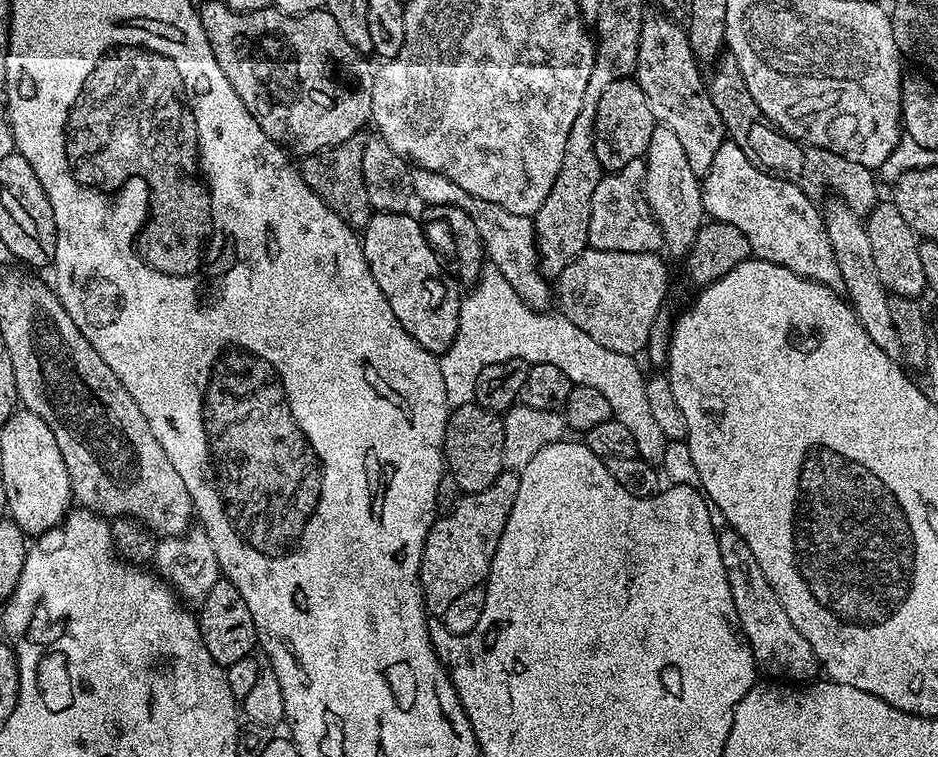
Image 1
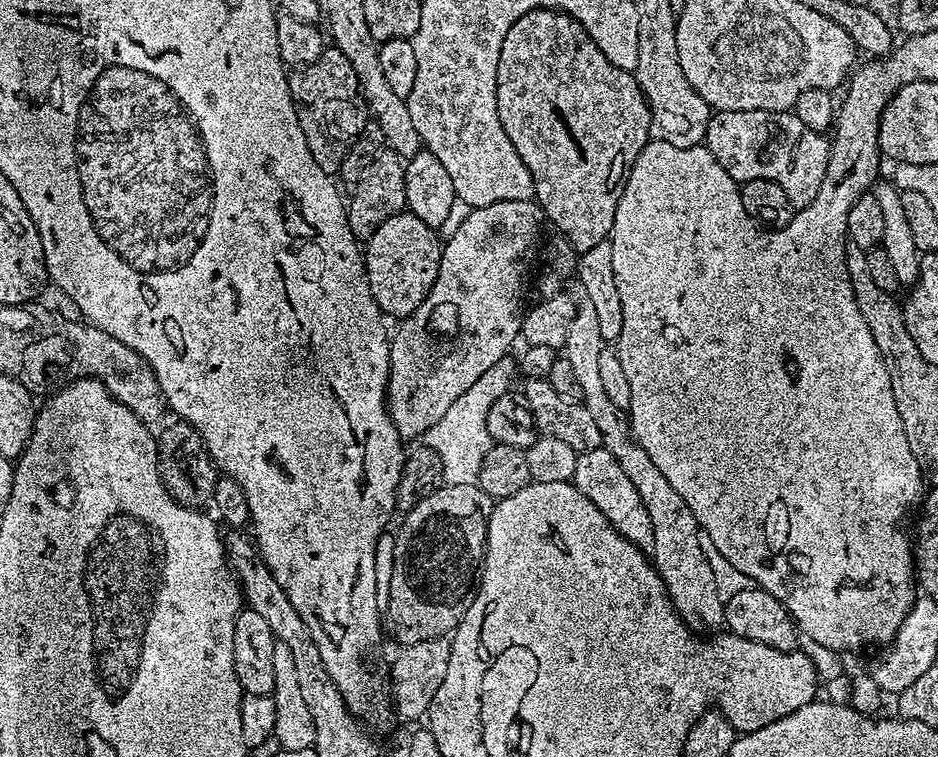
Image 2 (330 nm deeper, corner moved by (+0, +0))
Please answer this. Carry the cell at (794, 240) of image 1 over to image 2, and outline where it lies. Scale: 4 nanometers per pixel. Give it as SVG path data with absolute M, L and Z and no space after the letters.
M770 110L713 111L708 119L703 147L714 154L716 161L737 182L766 178L782 186L793 209L810 206L822 190L822 178L826 178L826 162L830 140L823 132L802 126L795 111L771 112Z

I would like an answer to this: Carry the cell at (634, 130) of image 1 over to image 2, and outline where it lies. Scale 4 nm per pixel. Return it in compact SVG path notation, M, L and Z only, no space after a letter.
M535 8L522 14L522 18L518 18L518 22L514 22L510 30L506 30L506 38L502 38L502 54L498 58L498 78L496 79L496 105L498 106L498 122L502 122L502 130L506 130L506 138L510 138L514 150L518 150L518 158L522 158L526 170L530 170L532 185L536 191L534 199L539 204L547 223L549 220L556 227L555 231L565 236L570 246L576 248L577 253L590 250L590 246L598 246L600 240L608 240L612 235L614 214L618 214L618 202L624 193L624 184L628 181L630 170L638 154L642 154L642 150L650 143L652 115L648 109L648 100L639 82L636 81L635 75L614 66L614 62L610 62L610 58L606 58L606 54L598 50L598 46L590 38L588 31L574 17L567 16L565 12L558 12L555 8Z

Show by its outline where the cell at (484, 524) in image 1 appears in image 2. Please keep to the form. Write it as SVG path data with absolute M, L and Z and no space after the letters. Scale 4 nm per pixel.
M478 483L466 486L444 484L430 498L422 498L418 506L403 513L404 521L396 532L396 545L392 548L392 573L388 576L386 596L386 628L392 631L397 645L426 642L426 638L448 636L470 610L484 581L484 555L488 549L488 523L494 499Z

